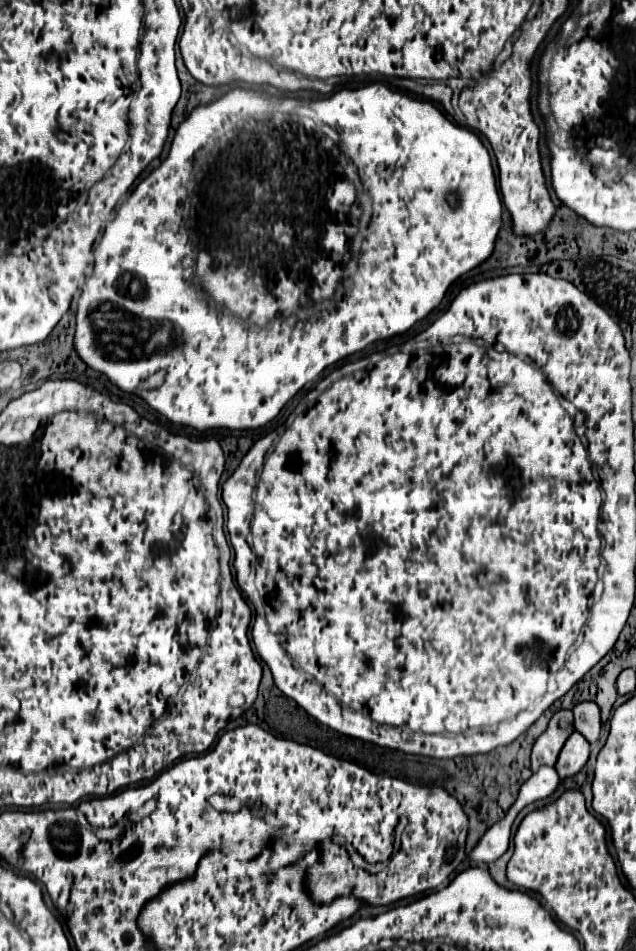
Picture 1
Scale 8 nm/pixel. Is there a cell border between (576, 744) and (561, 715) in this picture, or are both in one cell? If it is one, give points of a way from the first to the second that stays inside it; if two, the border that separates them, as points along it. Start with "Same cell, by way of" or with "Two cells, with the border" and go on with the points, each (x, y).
Two cells, with the border (554, 767), (566, 740), (575, 731)

